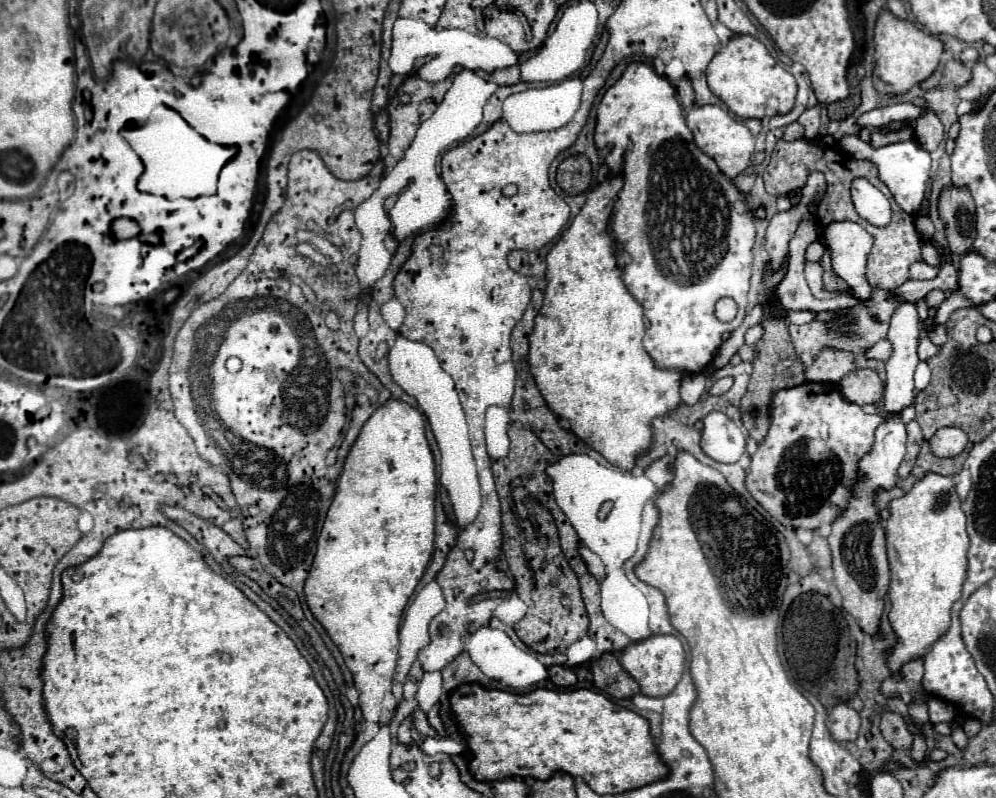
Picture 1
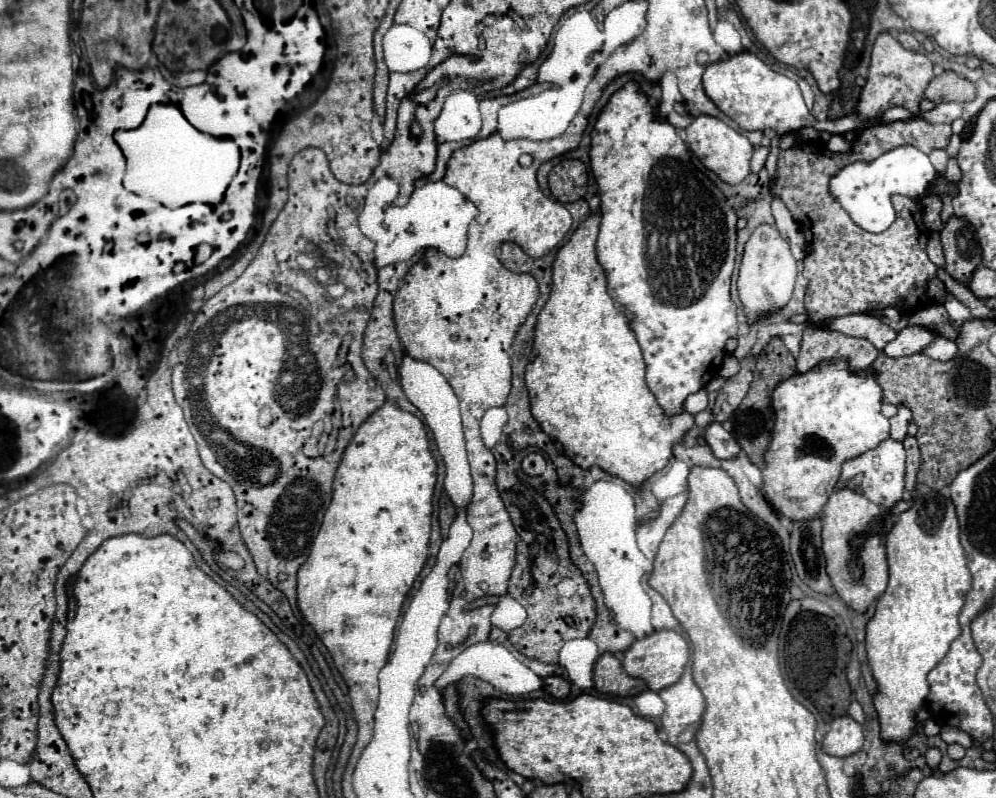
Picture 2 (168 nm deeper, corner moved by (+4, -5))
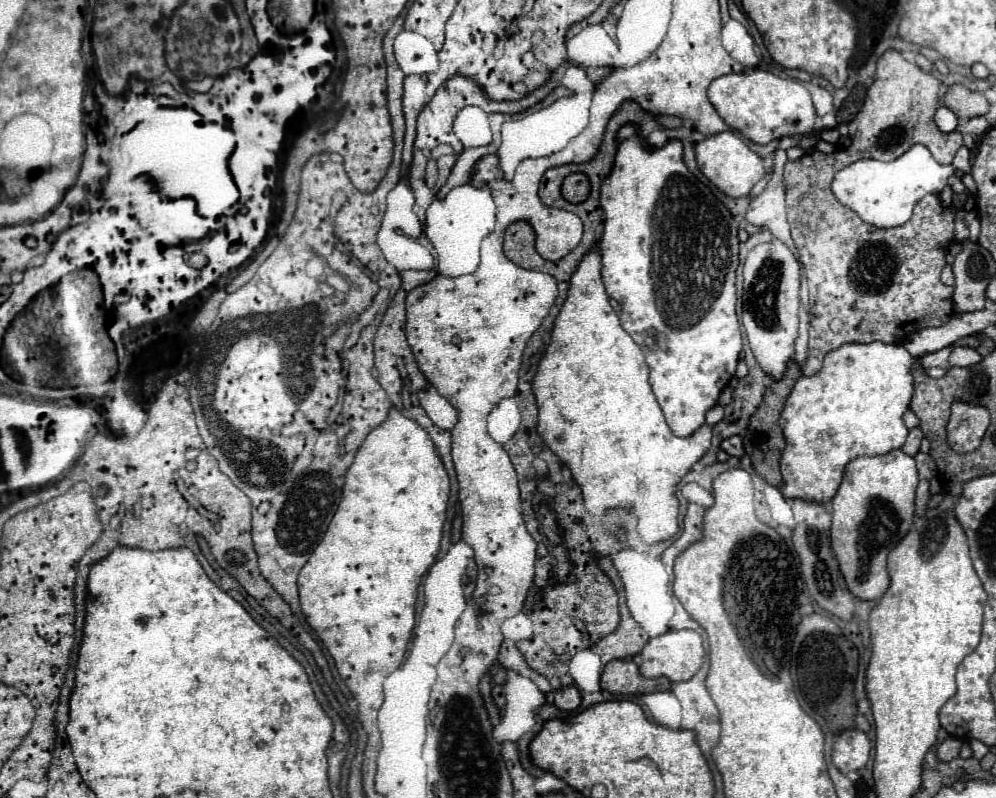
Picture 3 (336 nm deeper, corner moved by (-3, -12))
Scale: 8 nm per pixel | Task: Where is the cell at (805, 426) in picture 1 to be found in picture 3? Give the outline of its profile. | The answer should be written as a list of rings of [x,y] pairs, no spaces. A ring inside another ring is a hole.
[[[850,343],[826,353],[820,373],[812,377],[802,375],[796,381],[780,415],[780,427],[786,439],[786,449],[780,461],[784,497],[826,503],[836,495],[844,467],[852,459],[862,455],[886,455],[904,445],[908,427],[904,425],[902,417],[908,411],[914,395],[914,361],[916,359],[900,343]]]

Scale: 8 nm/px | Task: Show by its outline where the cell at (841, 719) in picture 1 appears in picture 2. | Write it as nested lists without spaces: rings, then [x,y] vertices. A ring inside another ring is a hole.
[[[839,716],[831,720],[831,728],[823,740],[823,752],[831,756],[849,756],[861,750],[863,728],[851,716]]]

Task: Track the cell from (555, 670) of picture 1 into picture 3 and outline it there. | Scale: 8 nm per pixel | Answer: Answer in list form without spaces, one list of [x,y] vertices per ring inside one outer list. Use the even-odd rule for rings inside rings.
[[[568,685],[568,687],[562,687],[558,691],[554,691],[554,705],[562,711],[574,711],[578,709],[582,697],[580,697],[580,691],[578,687],[574,685]]]

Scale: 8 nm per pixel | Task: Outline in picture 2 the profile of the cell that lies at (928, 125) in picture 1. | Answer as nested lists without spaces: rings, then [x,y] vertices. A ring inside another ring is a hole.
[[[931,150],[929,158],[931,158],[931,164],[937,168],[937,172],[943,174],[943,172],[945,172],[945,164],[947,164],[947,160],[949,160],[947,152],[945,152],[945,150]]]

